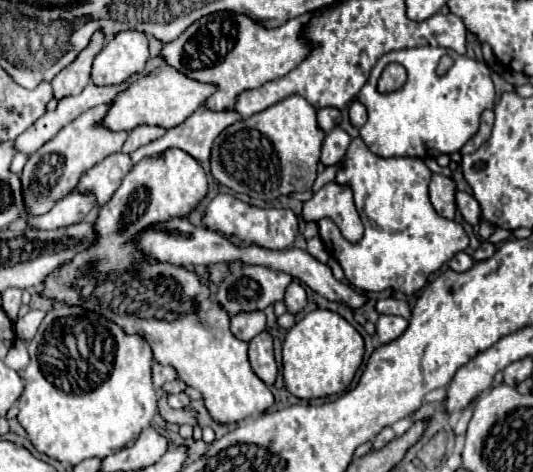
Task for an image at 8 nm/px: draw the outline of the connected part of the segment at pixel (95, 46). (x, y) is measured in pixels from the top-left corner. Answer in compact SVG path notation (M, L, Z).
M96 30L92 34L90 44L76 56L76 60L66 66L66 70L62 70L54 80L52 80L52 88L54 88L54 96L60 100L64 96L72 96L72 94L80 94L88 84L90 84L90 68L92 68L92 60L94 56L104 48L104 44L108 42L106 34L102 34L102 30Z

